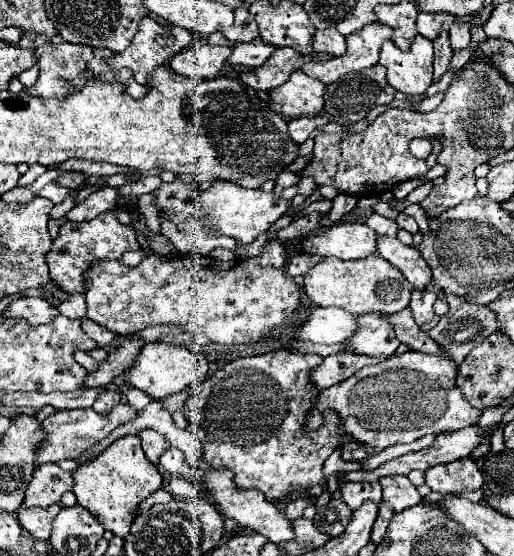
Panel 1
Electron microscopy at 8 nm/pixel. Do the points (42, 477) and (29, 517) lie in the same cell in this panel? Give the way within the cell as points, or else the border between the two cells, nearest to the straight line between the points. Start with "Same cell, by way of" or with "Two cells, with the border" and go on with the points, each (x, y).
Two cells, with the border (22, 507), (32, 508), (38, 506), (39, 508), (50, 508), (53, 504), (60, 503)

